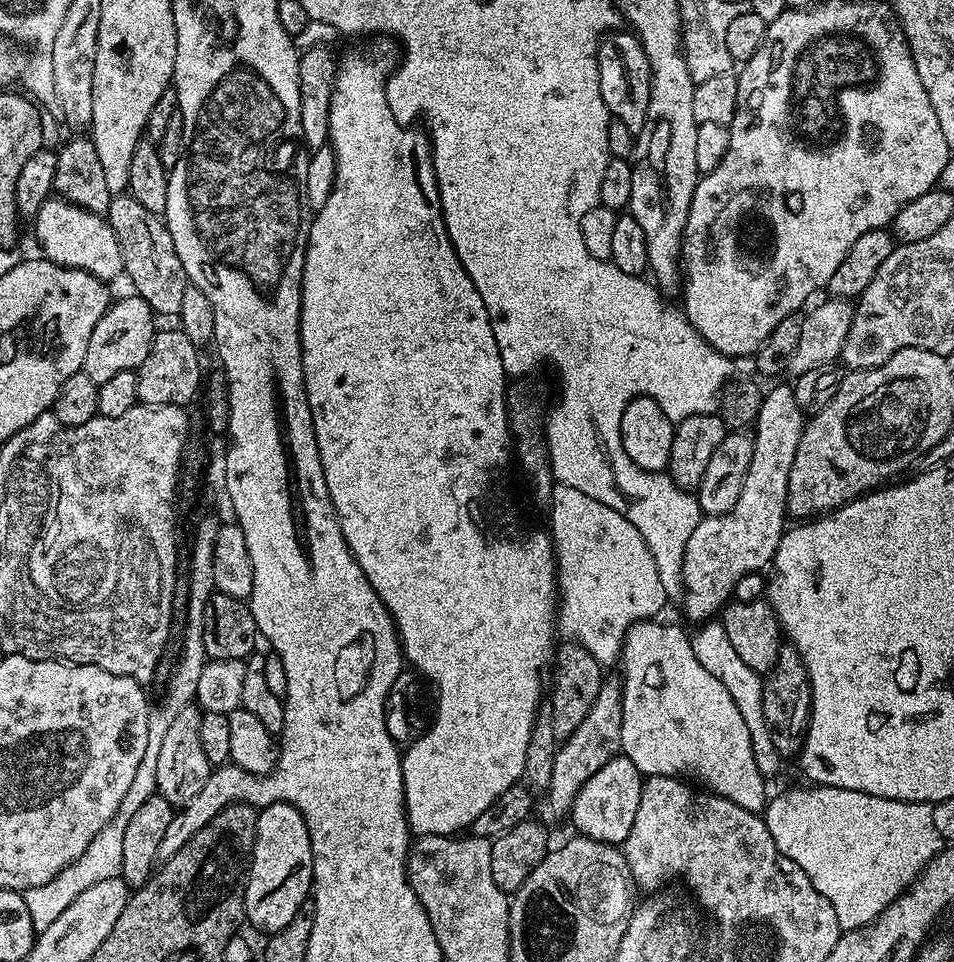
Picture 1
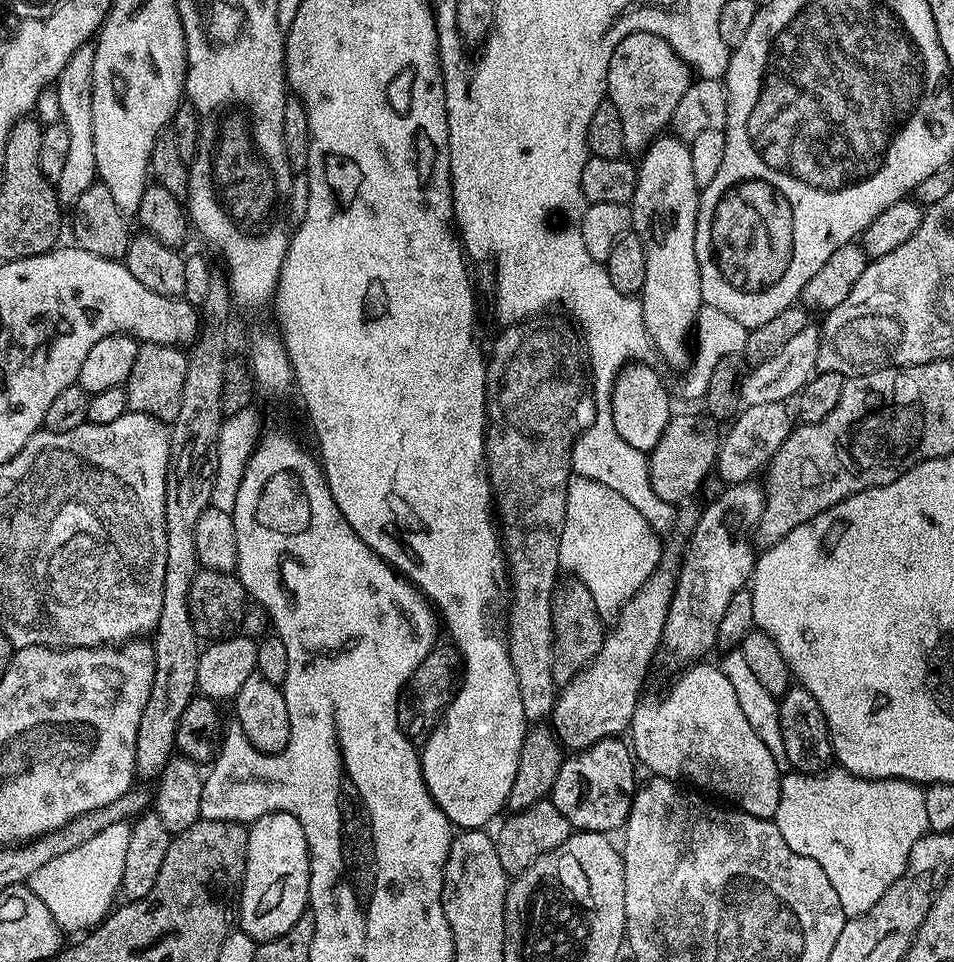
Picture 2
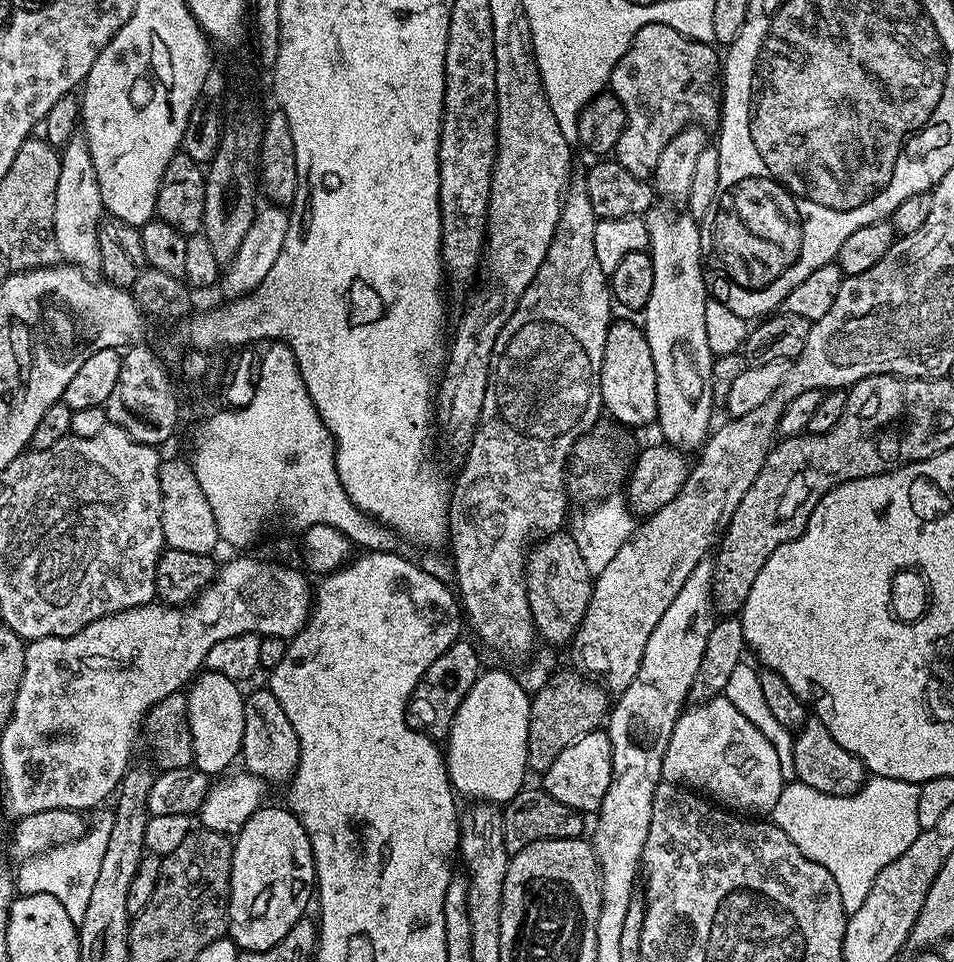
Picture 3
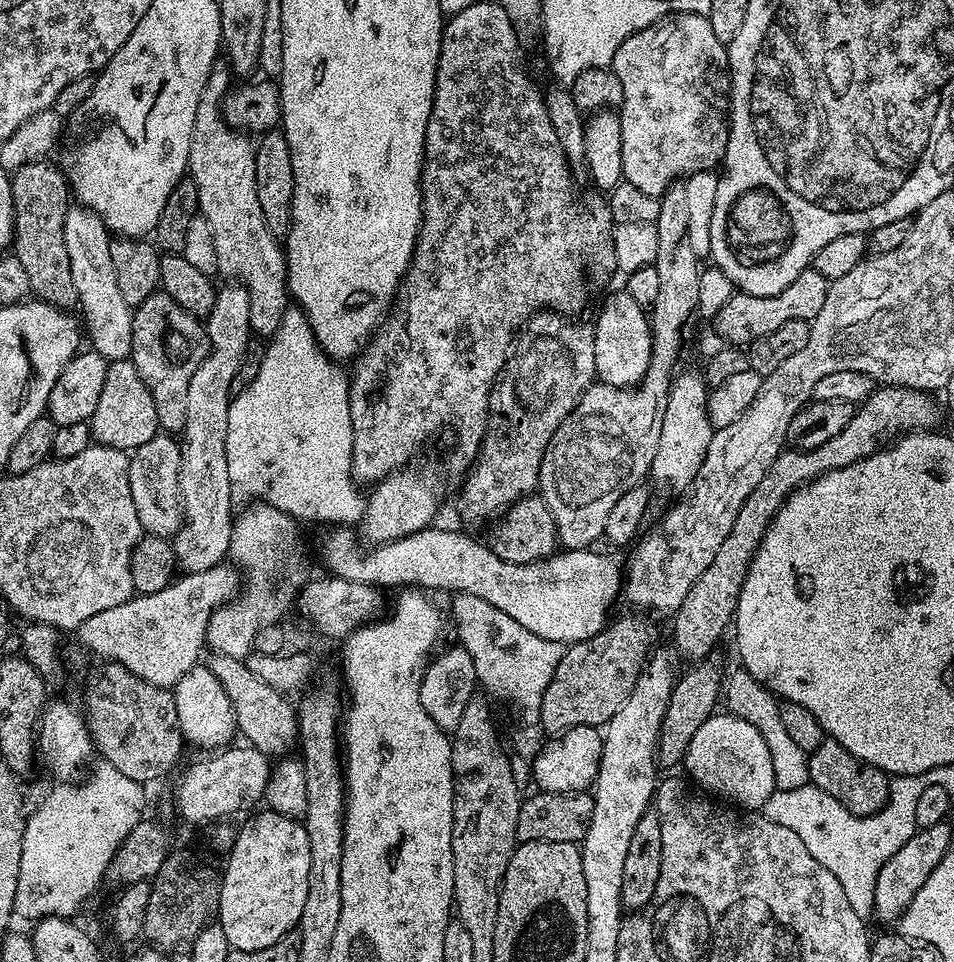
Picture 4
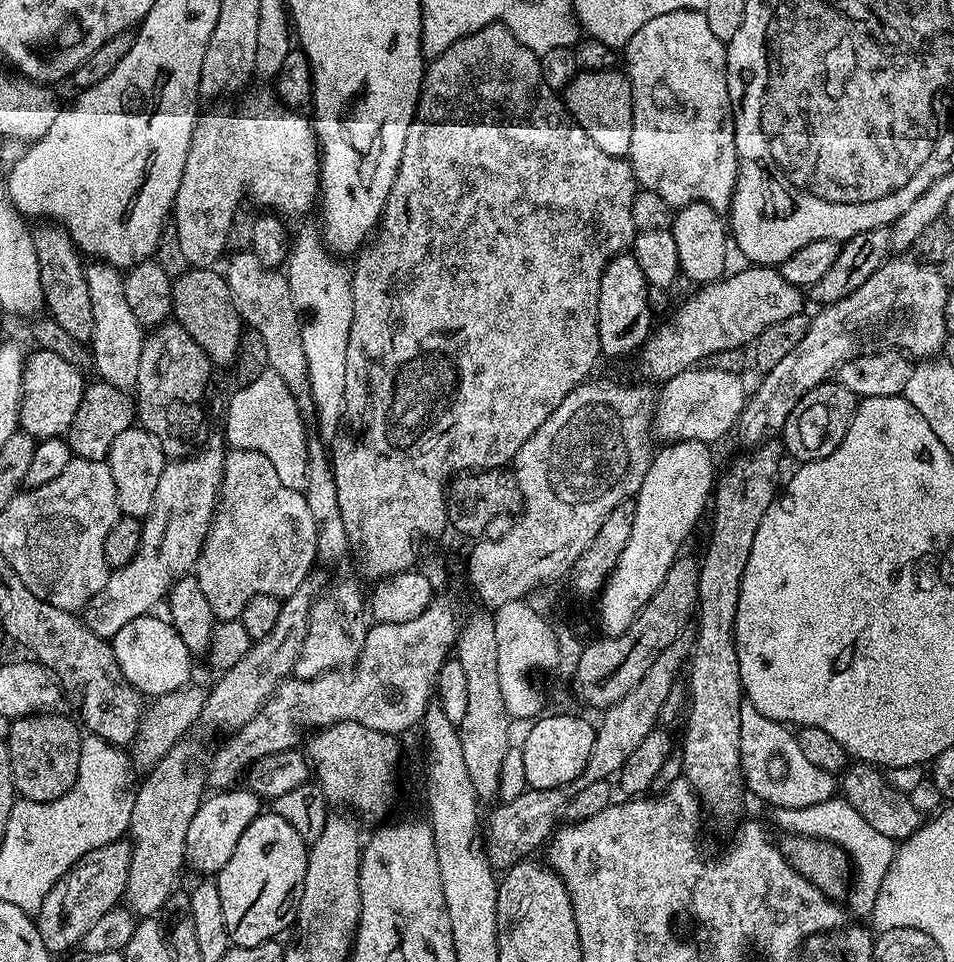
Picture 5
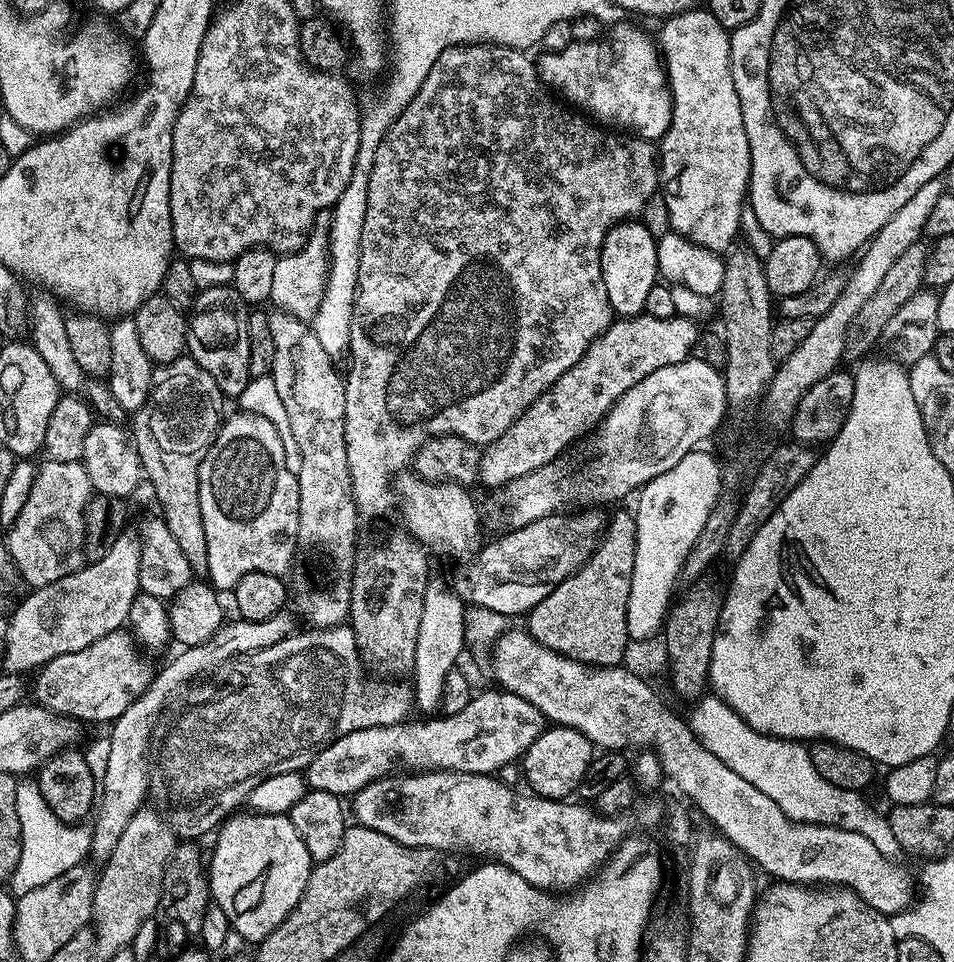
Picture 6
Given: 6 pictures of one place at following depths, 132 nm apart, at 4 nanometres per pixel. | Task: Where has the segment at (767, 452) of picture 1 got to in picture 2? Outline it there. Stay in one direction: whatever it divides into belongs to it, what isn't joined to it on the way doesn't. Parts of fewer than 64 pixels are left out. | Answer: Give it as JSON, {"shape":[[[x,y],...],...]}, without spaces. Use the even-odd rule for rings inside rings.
{"shape":[[[755,479],[747,480],[741,484],[730,484],[723,489],[724,493],[705,510],[700,516],[700,521],[696,524],[696,529],[692,532],[692,537],[688,540],[688,549],[684,552],[684,561],[681,562],[680,568],[678,567],[678,575],[676,577],[676,589],[672,595],[672,601],[668,607],[668,617],[664,623],[664,638],[662,641],[663,647],[669,648],[672,652],[677,652],[682,659],[688,660],[684,662],[700,662],[705,659],[704,656],[711,648],[717,647],[716,639],[718,638],[718,622],[722,622],[722,614],[726,611],[726,605],[730,603],[730,598],[734,594],[738,594],[740,588],[745,587],[752,579],[752,569],[756,567],[757,553],[752,552],[754,549],[754,533],[756,531],[756,523],[760,521],[760,515],[764,509],[764,489]]]}

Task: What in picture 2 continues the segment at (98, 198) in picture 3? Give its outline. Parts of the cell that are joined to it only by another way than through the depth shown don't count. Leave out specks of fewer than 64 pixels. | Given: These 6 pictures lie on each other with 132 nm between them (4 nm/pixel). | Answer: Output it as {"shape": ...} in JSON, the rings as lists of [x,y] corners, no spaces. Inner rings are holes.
{"shape":[[[86,43],[66,62],[62,74],[55,82],[54,91],[57,94],[58,105],[61,111],[62,122],[66,126],[70,147],[62,169],[62,178],[54,182],[57,196],[61,205],[71,206],[86,190],[86,186],[97,183],[96,156],[98,157],[98,138],[94,134],[94,54],[95,47]]]}

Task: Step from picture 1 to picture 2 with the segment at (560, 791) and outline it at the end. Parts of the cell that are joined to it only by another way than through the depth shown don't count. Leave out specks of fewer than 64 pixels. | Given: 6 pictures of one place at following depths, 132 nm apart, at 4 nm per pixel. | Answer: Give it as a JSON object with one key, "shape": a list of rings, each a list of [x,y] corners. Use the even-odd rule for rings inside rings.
{"shape":[[[667,566],[657,568],[640,587],[638,594],[626,602],[612,626],[613,630],[611,627],[605,635],[600,653],[576,680],[557,695],[550,728],[557,741],[565,749],[569,748],[569,753],[577,754],[631,729],[634,710],[645,691],[644,679],[648,676],[648,667],[656,656],[656,647],[661,647],[664,638],[664,623],[676,589],[676,577],[677,573],[673,569],[671,572]]]}

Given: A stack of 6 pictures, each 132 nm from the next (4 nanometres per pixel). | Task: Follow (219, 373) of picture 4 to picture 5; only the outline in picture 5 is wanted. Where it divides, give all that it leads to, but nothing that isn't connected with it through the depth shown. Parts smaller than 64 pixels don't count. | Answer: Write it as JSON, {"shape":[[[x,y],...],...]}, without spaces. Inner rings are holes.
{"shape":[[[217,438],[206,444],[197,447],[191,456],[165,463],[162,478],[158,478],[158,490],[154,490],[154,506],[148,511],[148,515],[143,517],[140,526],[140,548],[134,558],[126,562],[126,566],[109,571],[104,589],[83,609],[82,619],[94,634],[111,638],[118,634],[118,630],[122,630],[122,626],[126,626],[126,622],[134,622],[134,618],[149,615],[155,609],[152,607],[167,597],[172,585],[195,569],[202,546],[208,537],[212,518],[216,515],[216,502],[220,499],[220,483],[226,455],[223,439]]]}

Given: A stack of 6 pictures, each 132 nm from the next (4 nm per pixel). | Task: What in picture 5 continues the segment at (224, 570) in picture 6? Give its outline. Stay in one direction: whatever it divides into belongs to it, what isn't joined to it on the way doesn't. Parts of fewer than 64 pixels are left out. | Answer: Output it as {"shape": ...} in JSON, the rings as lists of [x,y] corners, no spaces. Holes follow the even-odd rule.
{"shape":[[[245,448],[229,451],[224,458],[216,515],[212,518],[208,537],[194,569],[198,586],[202,586],[202,594],[206,594],[206,602],[210,602],[210,610],[217,621],[239,618],[246,602],[258,594],[270,594],[277,598],[294,594],[294,590],[298,590],[298,586],[302,586],[302,582],[313,575],[312,563],[318,560],[317,527],[314,514],[310,514],[307,495],[301,489],[291,488],[281,482],[266,454]]]}

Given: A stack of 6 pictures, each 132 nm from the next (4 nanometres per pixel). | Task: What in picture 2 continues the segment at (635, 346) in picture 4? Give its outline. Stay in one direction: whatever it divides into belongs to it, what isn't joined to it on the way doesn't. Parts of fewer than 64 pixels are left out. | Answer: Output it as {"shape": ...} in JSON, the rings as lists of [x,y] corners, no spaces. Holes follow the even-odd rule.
{"shape":[[[633,362],[626,365],[618,374],[612,391],[612,417],[614,430],[634,450],[645,454],[658,446],[658,438],[662,438],[662,430],[666,430],[668,421],[674,415],[672,404],[668,401],[668,392],[664,389],[664,380],[649,367],[646,362]]]}

